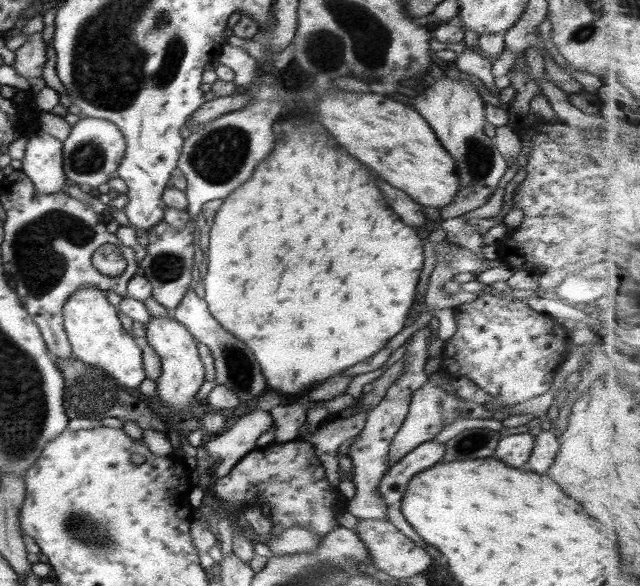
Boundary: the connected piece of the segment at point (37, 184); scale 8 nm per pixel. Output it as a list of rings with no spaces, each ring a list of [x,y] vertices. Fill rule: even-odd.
[[[42,129],[29,135],[21,171],[32,181],[36,193],[58,193],[66,184],[62,146],[63,141]]]

